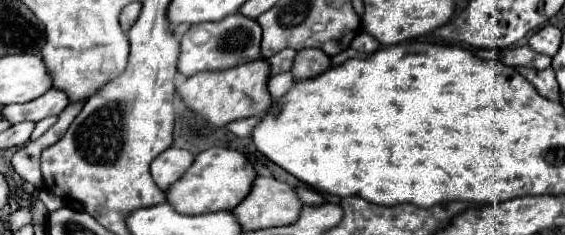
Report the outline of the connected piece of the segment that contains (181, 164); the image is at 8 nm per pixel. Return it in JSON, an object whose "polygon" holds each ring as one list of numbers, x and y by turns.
{"polygon":[[170,147,152,161,152,177,162,191,168,191,168,187,176,183,192,163,194,155,188,149]]}

